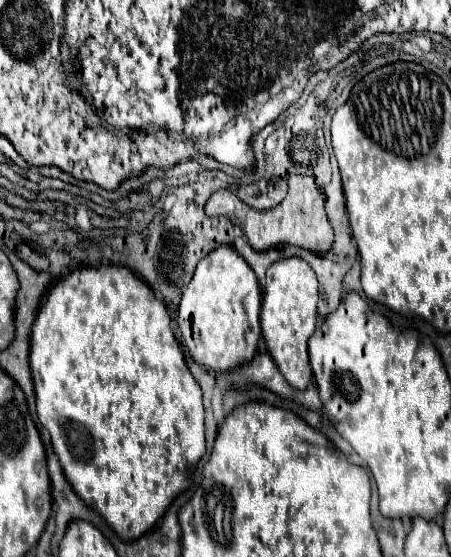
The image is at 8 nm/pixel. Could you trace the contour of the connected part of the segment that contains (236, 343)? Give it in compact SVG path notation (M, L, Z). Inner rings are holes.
M219 246L209 252L197 264L197 270L183 290L179 304L177 322L181 338L193 360L205 366L211 374L227 372L243 364L243 360L251 360L261 336L259 308L261 288L255 272L251 272L243 256L239 256L233 246Z

